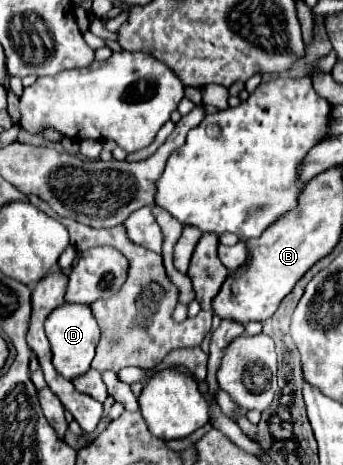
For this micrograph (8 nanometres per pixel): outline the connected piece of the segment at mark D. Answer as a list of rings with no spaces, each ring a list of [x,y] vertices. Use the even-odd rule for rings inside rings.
[[[62,304],[50,312],[46,318],[46,336],[52,346],[52,364],[60,376],[66,380],[74,380],[90,370],[90,362],[94,358],[94,348],[100,342],[100,326],[92,316],[90,306],[86,304]]]

